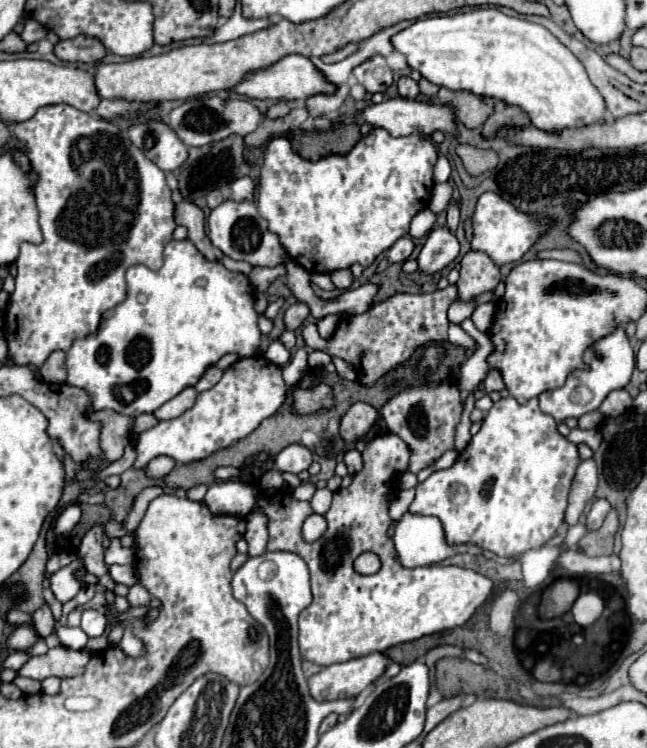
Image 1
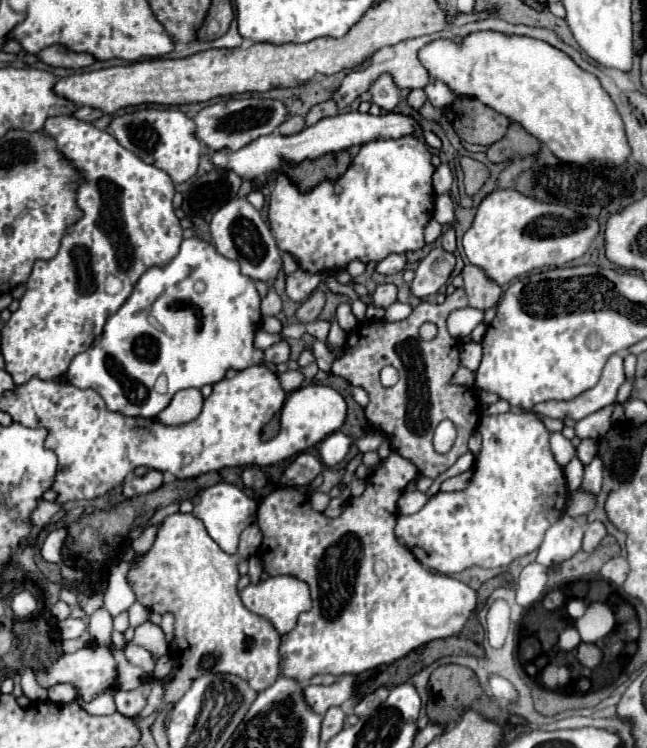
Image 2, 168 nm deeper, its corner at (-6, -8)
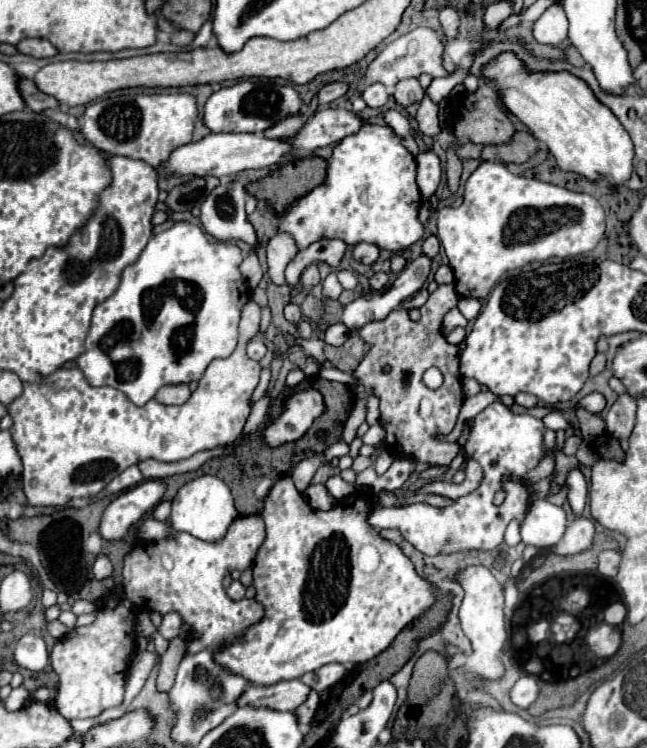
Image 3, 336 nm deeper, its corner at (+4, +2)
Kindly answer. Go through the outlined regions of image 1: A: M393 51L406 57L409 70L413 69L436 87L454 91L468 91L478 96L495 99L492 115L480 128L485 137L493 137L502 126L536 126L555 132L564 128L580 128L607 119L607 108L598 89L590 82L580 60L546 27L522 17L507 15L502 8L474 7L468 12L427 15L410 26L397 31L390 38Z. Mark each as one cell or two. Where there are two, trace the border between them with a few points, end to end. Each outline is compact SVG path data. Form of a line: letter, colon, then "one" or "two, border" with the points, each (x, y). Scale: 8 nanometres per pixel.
A: two, border (495, 101), (502, 99), (510, 104), (517, 105), (527, 115), (531, 124)

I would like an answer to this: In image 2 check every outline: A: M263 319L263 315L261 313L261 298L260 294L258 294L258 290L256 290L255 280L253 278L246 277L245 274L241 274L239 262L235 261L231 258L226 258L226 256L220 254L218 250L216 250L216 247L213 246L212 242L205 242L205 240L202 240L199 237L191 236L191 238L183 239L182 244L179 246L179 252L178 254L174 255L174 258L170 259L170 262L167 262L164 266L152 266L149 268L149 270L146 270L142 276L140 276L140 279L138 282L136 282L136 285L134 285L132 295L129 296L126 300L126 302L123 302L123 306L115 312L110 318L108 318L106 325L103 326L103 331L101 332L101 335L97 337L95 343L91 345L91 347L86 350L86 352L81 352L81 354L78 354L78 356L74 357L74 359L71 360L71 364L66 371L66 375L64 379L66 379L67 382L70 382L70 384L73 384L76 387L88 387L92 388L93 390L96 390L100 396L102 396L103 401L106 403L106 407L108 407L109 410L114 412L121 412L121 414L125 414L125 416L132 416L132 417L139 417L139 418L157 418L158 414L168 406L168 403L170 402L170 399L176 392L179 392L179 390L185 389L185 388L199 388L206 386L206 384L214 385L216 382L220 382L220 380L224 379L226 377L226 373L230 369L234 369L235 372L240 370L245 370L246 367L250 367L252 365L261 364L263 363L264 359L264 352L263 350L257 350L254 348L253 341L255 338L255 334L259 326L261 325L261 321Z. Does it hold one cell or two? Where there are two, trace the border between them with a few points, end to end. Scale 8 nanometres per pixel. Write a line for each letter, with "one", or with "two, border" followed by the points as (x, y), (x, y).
A: one

